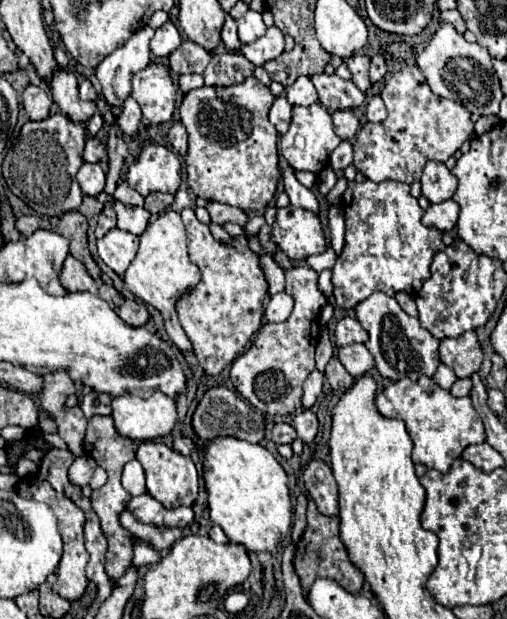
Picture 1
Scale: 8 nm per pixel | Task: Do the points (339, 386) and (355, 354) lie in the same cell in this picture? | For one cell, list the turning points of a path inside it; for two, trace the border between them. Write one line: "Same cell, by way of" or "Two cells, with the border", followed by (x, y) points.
Two cells, with the border (337, 354), (345, 370), (356, 379)

